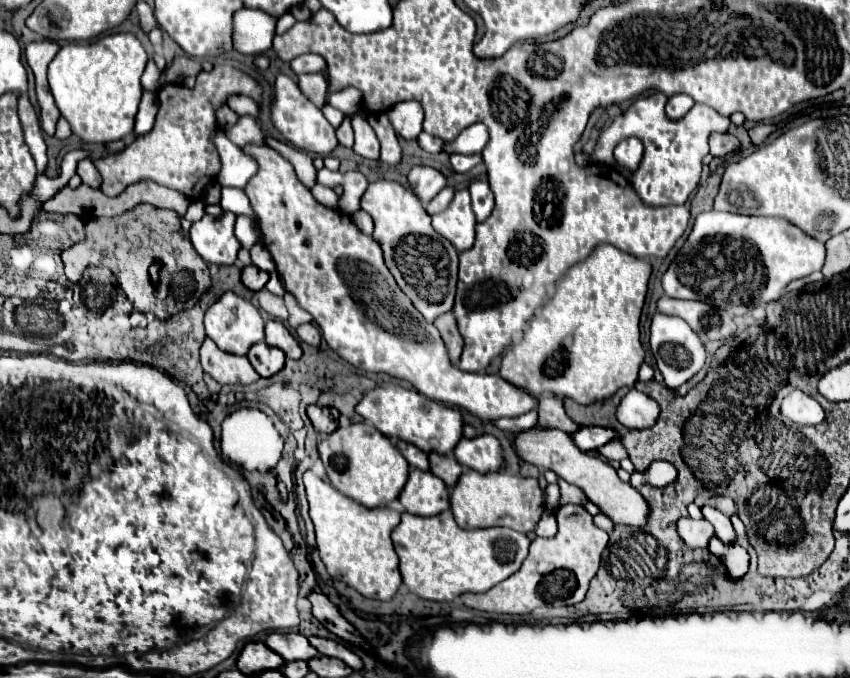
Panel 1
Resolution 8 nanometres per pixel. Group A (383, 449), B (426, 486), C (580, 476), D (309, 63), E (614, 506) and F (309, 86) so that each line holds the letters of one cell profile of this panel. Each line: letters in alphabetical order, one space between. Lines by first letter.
A
B
C E
D
F

